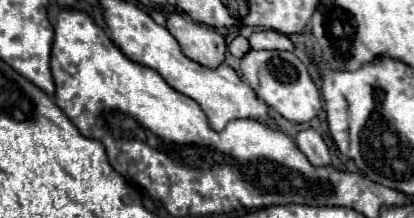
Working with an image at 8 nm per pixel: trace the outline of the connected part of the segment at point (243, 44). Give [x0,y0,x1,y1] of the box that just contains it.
[229,36,251,58]

